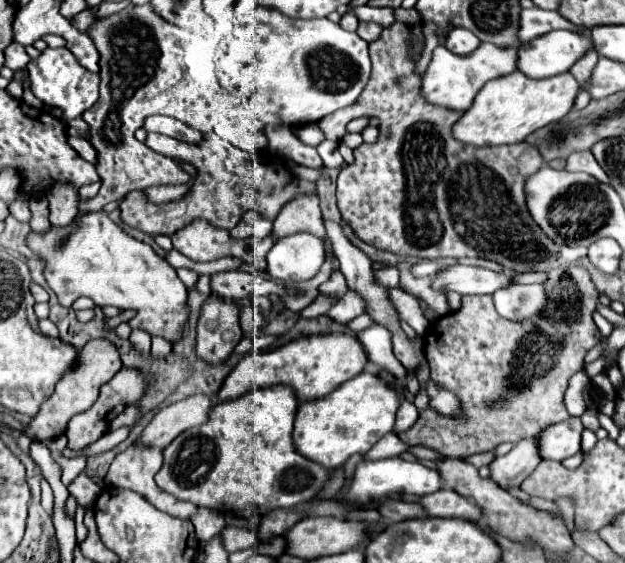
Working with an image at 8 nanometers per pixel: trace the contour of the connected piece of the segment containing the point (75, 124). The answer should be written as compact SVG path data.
M77 117L77 119L69 119L69 121L65 121L65 125L67 125L67 133L69 135L73 135L73 137L87 137L87 123L81 119L81 117Z

